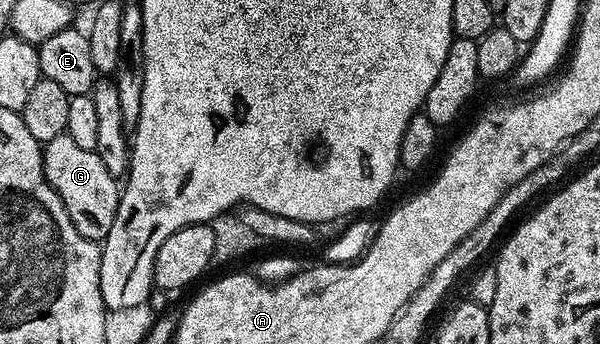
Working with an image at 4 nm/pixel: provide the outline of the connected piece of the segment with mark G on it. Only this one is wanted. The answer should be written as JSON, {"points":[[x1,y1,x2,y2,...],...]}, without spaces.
{"points":[[63,133,45,143,42,152,42,176,45,185,51,186,60,196,66,209,66,218,80,232,80,236,91,240,102,240,112,228,112,220,118,214,120,182,104,168,104,160,97,150,80,148,72,136]]}

